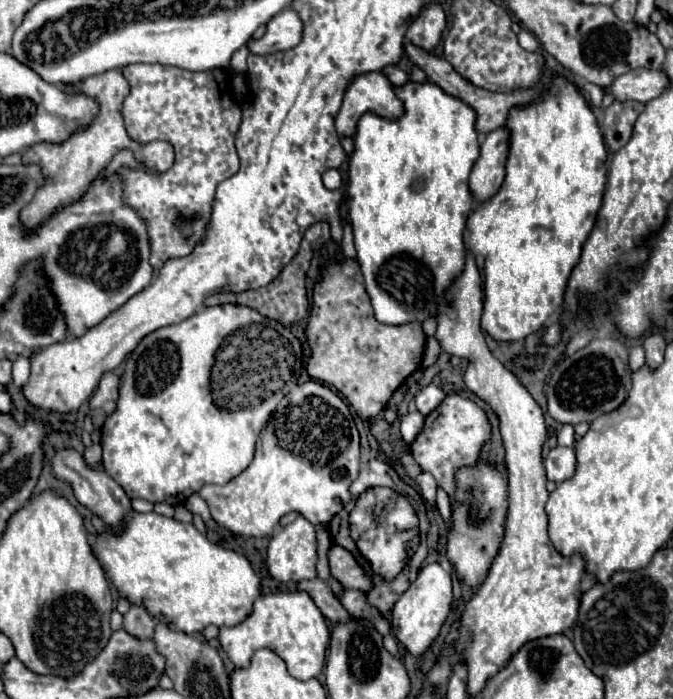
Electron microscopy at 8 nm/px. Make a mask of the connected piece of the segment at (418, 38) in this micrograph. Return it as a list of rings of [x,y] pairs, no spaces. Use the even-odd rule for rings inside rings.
[[[429,4],[419,12],[419,16],[409,26],[407,40],[419,42],[419,46],[425,50],[433,50],[441,40],[445,24],[447,24],[445,12],[443,12],[441,4]]]

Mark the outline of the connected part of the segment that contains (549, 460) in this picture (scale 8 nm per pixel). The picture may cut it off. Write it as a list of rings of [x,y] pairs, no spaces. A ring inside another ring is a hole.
[[[555,446],[555,448],[551,448],[551,452],[545,458],[547,478],[557,484],[571,478],[571,474],[575,474],[575,466],[577,466],[577,460],[575,460],[573,448]]]

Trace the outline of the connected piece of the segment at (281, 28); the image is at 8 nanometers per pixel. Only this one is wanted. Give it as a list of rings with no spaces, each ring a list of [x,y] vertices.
[[[285,8],[275,18],[267,22],[267,34],[261,40],[249,40],[249,50],[253,54],[273,54],[283,52],[301,42],[303,22],[299,14],[291,8]]]

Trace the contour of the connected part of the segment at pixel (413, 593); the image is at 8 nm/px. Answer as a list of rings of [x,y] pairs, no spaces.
[[[433,562],[433,564],[427,564],[425,568],[421,568],[417,580],[397,600],[397,604],[391,612],[393,634],[405,646],[405,650],[409,654],[421,656],[433,644],[433,640],[439,636],[439,630],[451,610],[451,600],[453,600],[453,590],[451,590],[449,570],[439,562]]]

